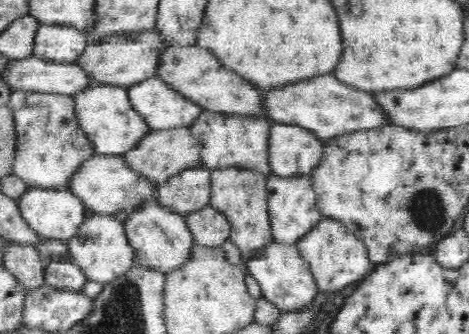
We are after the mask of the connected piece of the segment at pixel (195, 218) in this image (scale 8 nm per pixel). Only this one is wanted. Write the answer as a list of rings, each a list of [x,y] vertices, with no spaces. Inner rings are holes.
[[[211,205],[184,216],[197,246],[216,248],[231,237],[232,225],[223,212]]]

